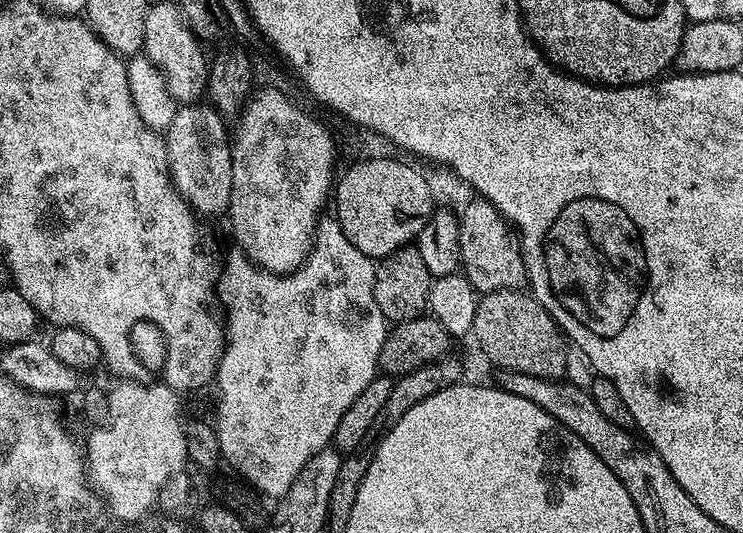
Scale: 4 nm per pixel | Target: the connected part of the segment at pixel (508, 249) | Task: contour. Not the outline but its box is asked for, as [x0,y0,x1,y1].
[459,198,525,293]

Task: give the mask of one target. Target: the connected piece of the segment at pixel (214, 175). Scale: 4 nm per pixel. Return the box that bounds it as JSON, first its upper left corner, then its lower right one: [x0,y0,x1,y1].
[164,104,233,218]

